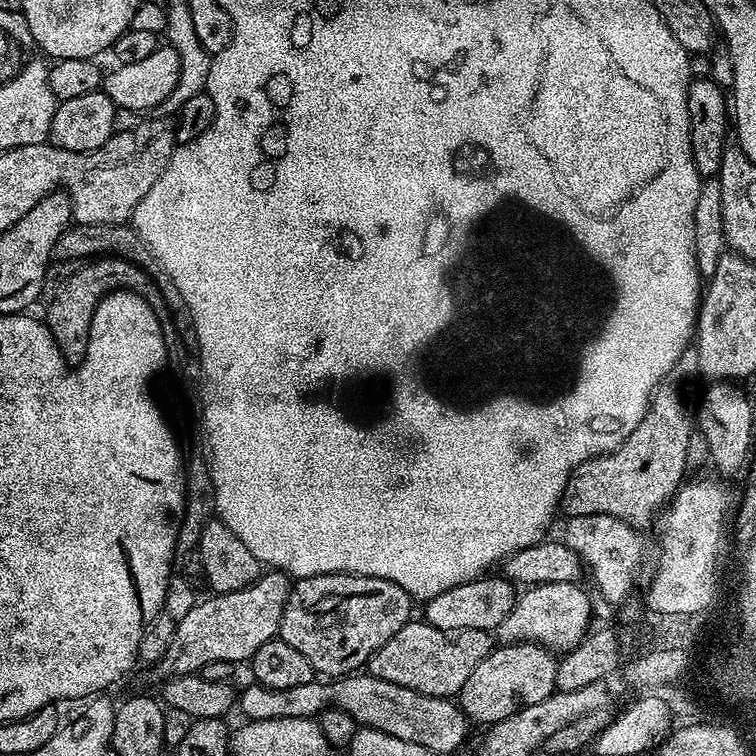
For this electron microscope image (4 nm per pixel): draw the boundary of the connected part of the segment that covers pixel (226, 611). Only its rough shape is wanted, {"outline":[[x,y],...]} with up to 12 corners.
{"outline":[[279,570],[212,594],[176,621],[160,678],[251,661],[277,639]]}

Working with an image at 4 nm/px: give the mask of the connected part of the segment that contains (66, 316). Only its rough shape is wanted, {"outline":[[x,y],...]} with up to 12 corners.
{"outline":[[96,258],[60,288],[46,315],[65,357],[83,357],[96,307],[134,292],[128,260]]}

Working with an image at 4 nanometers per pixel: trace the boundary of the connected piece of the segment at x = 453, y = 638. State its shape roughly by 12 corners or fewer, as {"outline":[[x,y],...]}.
{"outline":[[408,621],[366,672],[452,698],[489,656],[489,630]]}

